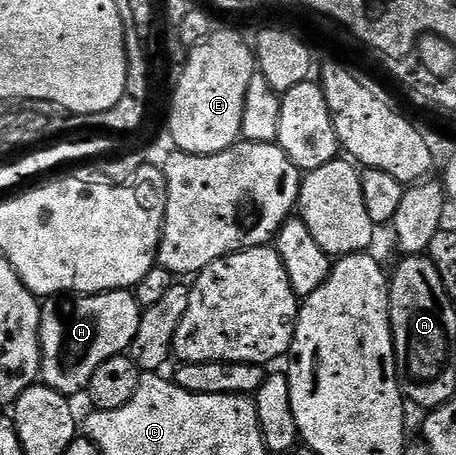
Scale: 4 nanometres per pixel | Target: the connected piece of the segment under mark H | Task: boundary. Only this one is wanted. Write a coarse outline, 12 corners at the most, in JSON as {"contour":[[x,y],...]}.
{"contour":[[132,290],[53,296],[40,307],[40,378],[83,395],[125,353]]}

